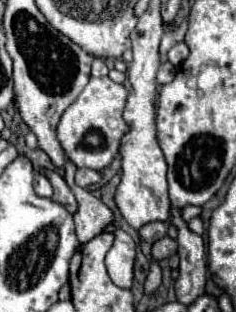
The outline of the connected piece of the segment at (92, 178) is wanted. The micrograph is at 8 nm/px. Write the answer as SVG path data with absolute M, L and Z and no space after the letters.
M77 169L75 171L75 183L79 187L85 187L87 189L89 185L101 183L101 175L97 171L93 171L93 169Z

